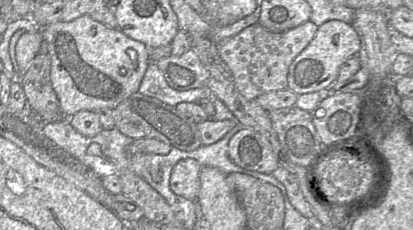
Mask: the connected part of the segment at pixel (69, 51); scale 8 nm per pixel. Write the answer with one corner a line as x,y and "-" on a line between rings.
81,16
70,22
58,21
41,28
43,40
48,44
51,57
51,83
58,97
65,118
83,111
99,108
116,108
130,95
138,92
139,86
150,64
149,48
119,29
110,28
90,16

